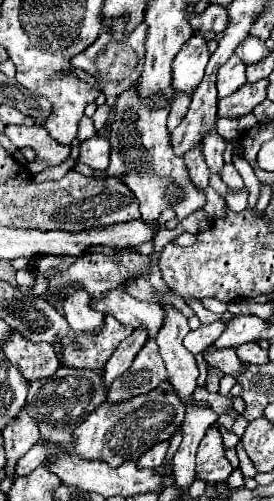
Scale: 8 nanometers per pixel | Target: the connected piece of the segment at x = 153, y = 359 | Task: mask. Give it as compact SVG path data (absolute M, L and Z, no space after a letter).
M149 339L146 346L136 354L130 370L112 382L112 390L108 392L108 400L118 402L124 398L132 398L156 388L168 374L164 370L164 362L158 352L155 339Z

